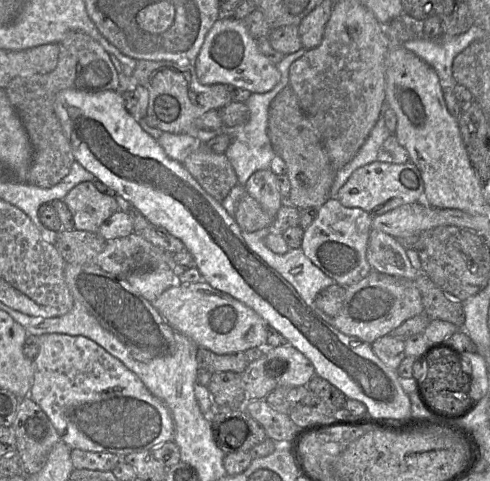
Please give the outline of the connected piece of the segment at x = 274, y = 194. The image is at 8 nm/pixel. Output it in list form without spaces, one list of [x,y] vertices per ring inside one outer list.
[[[270,168],[254,172],[245,185],[245,191],[252,196],[272,218],[275,218],[283,201],[277,184],[276,175]]]

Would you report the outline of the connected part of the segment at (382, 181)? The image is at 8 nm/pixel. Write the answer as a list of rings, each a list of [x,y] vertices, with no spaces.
[[[376,160],[356,169],[339,189],[336,200],[345,207],[359,208],[373,218],[402,205],[421,202],[423,196],[423,180],[413,163],[394,164]]]

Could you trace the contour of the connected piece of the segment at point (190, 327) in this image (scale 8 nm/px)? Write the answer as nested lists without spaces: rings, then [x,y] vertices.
[[[205,281],[175,283],[151,304],[174,331],[190,338],[198,347],[208,349],[215,354],[243,353],[250,348],[266,347],[267,323],[250,307],[229,294],[214,289]]]

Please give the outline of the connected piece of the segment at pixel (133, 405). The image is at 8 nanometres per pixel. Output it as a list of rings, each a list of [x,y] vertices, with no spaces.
[[[44,334],[38,338],[39,352],[34,360],[34,382],[29,397],[45,412],[60,441],[71,450],[110,453],[123,458],[173,440],[174,423],[168,408],[121,361],[84,336]]]

